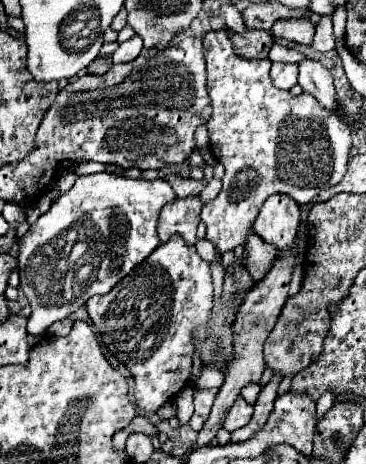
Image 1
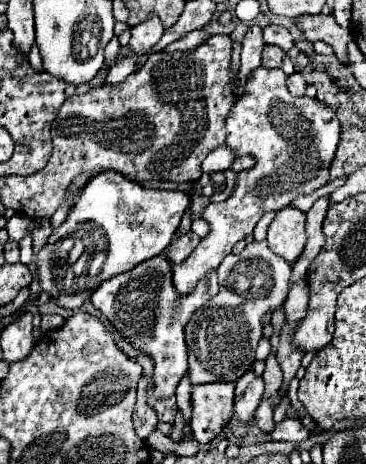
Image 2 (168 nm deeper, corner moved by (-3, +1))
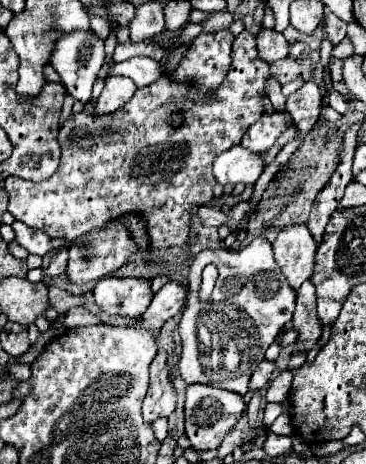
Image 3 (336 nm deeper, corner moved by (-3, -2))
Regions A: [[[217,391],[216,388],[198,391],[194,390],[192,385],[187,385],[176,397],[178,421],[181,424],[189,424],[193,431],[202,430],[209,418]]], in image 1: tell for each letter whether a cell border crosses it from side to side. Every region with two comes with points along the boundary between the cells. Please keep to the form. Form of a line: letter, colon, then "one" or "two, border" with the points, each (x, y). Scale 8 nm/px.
A: two, border (194, 390), (193, 412), (188, 423)

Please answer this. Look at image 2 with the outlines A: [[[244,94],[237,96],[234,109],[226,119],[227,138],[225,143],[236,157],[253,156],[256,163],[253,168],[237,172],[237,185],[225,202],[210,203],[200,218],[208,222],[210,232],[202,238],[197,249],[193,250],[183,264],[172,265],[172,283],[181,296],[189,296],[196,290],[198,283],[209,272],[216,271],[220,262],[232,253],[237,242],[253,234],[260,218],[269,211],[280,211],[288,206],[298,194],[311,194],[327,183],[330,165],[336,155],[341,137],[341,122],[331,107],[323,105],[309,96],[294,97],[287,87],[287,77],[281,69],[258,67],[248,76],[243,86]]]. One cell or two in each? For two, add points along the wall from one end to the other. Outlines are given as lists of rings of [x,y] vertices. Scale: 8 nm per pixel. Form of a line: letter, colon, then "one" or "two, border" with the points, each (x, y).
A: one

